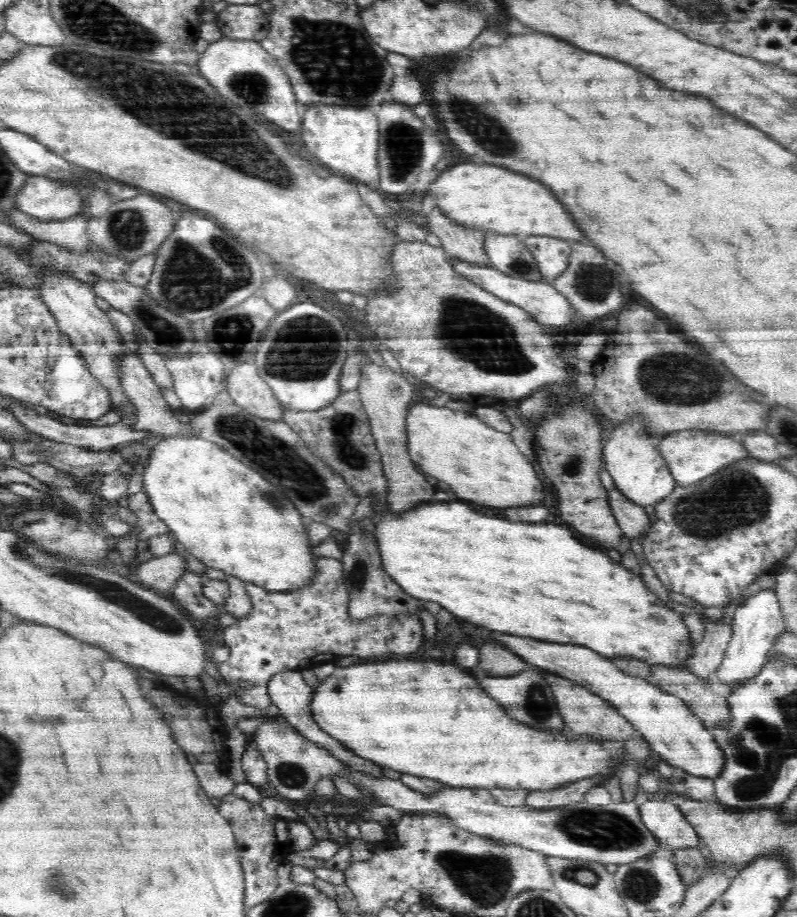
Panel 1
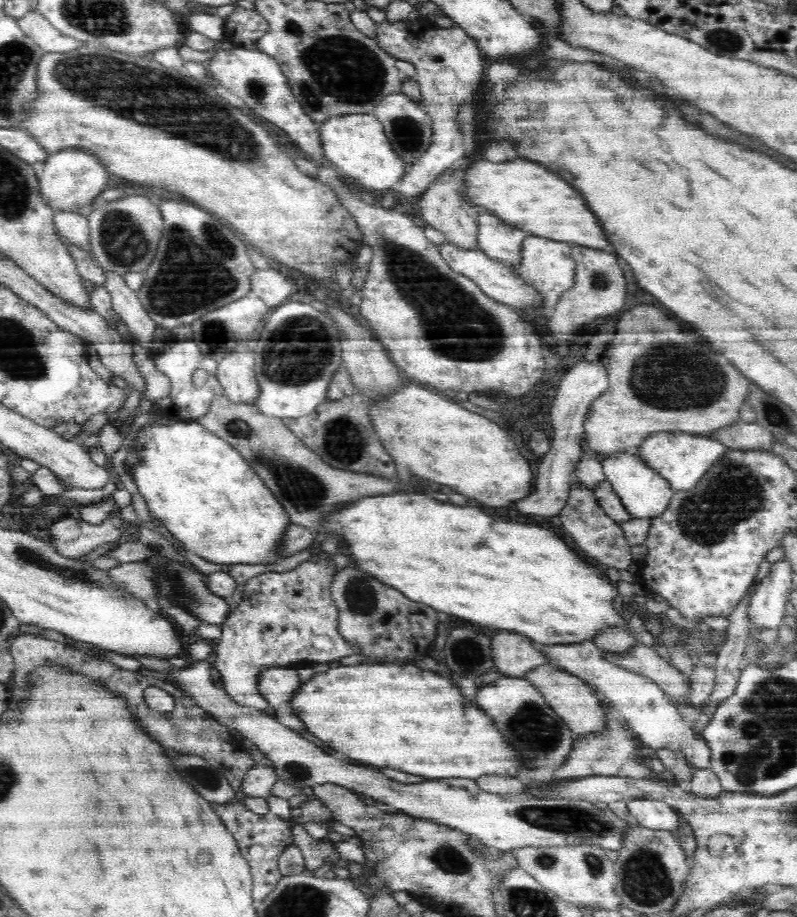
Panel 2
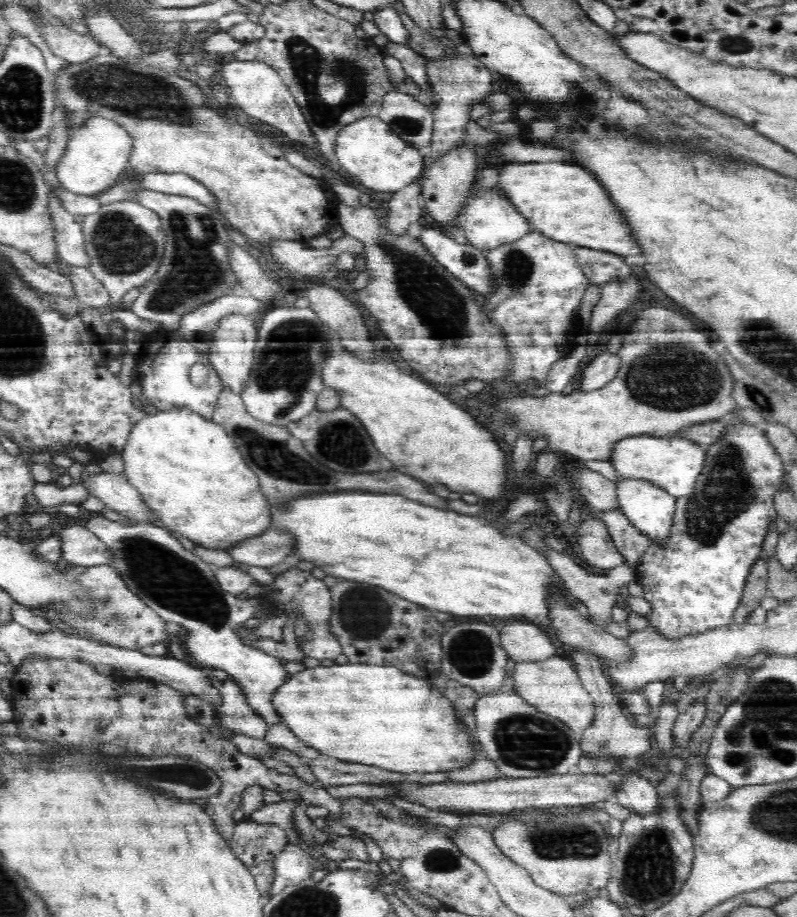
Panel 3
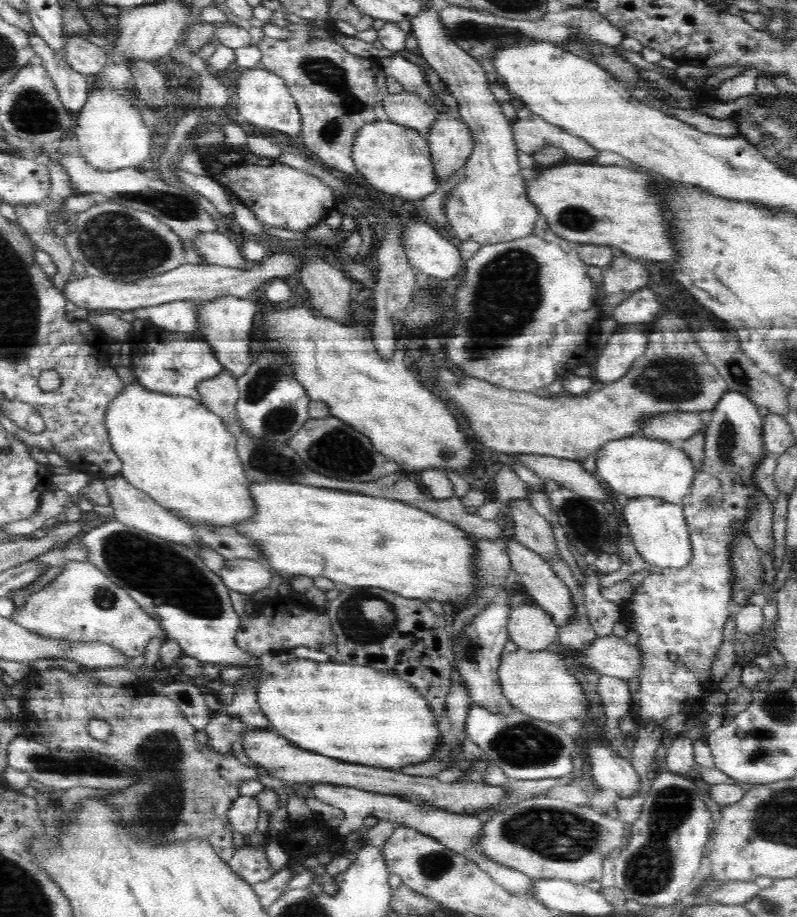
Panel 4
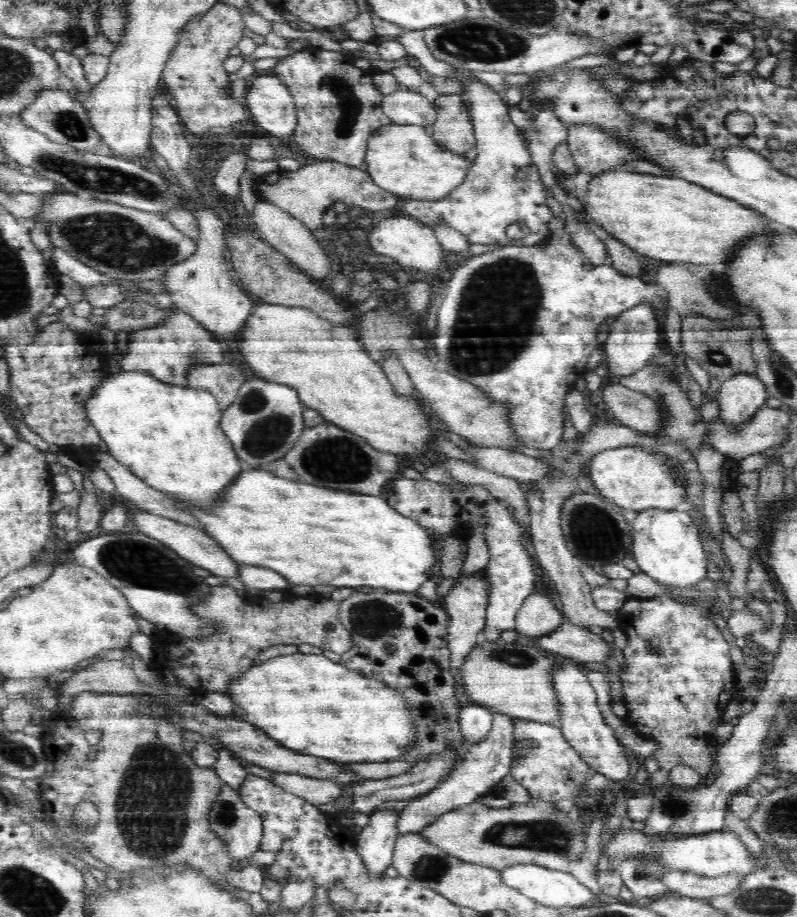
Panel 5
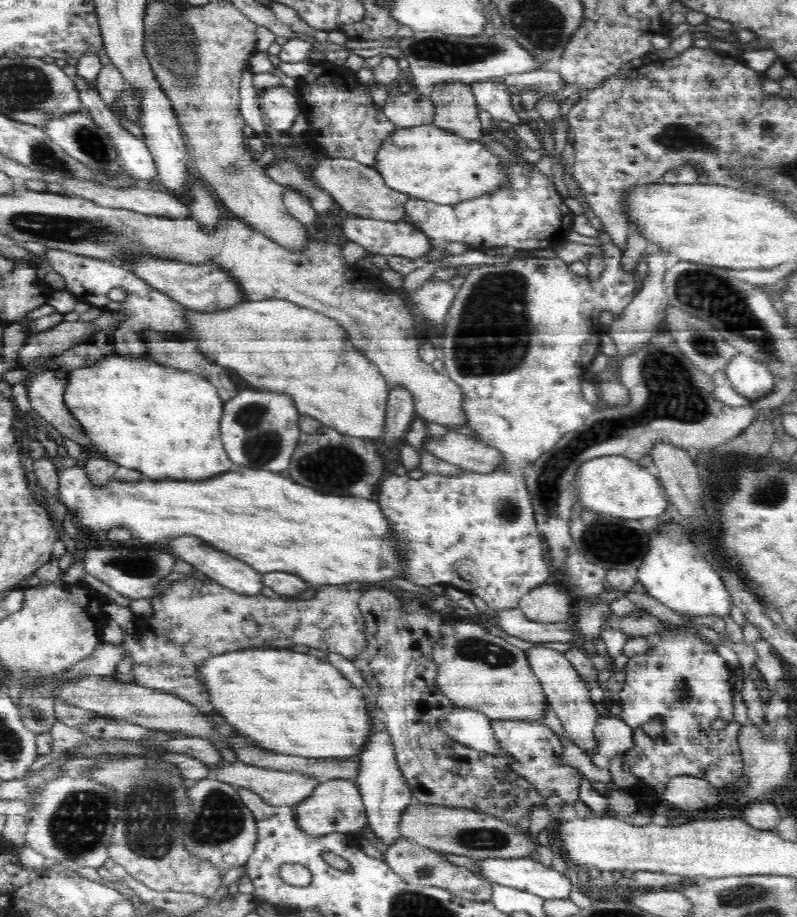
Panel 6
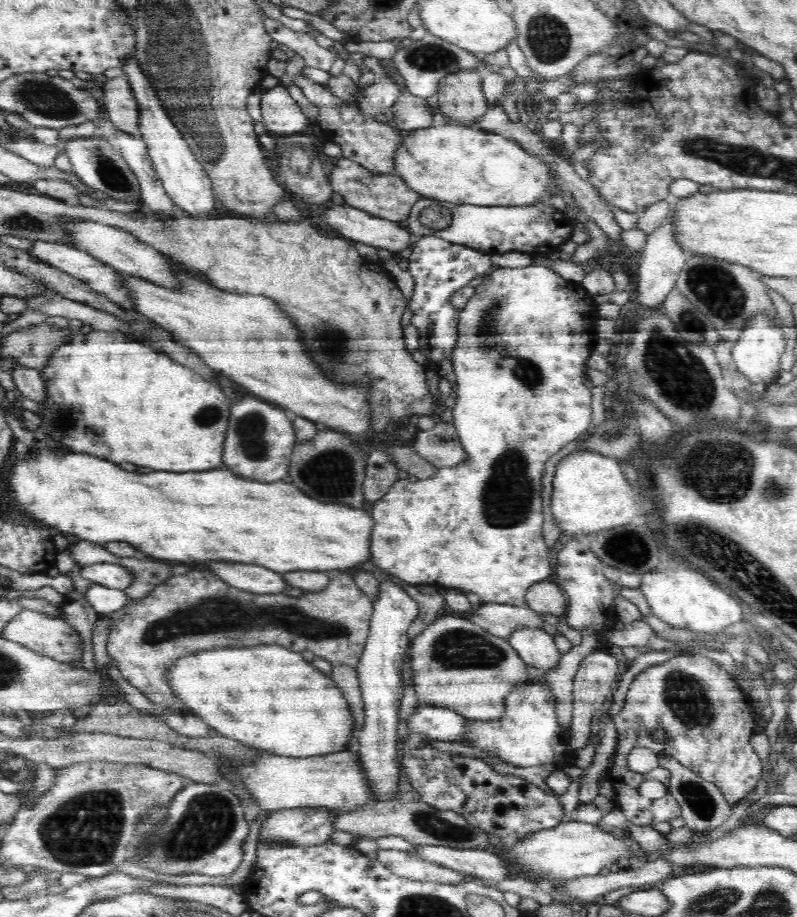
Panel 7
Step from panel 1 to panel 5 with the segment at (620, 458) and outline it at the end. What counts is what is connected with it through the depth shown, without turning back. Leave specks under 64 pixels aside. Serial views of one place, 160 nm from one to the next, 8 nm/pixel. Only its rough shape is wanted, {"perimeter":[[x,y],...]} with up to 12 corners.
{"perimeter":[[687,507],[638,510],[639,568],[690,589],[706,577],[699,525]]}

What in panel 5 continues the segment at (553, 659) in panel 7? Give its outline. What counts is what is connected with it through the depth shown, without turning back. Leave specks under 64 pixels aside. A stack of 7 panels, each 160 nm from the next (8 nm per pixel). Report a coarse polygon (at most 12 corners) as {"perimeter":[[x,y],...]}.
{"perimeter":[[584,670],[555,676],[559,727],[591,774],[634,771]]}

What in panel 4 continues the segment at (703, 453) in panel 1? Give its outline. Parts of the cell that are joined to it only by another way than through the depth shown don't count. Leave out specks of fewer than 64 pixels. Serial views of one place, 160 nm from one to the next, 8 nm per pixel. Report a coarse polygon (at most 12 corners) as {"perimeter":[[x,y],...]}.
{"perimeter":[[632,435],[597,454],[597,478],[681,503],[697,474],[681,444]]}

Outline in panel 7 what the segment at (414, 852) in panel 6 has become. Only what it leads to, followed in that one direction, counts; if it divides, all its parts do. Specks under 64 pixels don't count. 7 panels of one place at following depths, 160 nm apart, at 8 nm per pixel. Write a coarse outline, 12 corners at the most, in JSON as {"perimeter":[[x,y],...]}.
{"perimeter":[[377,849],[377,860],[412,880],[462,884],[464,874],[410,851]]}

